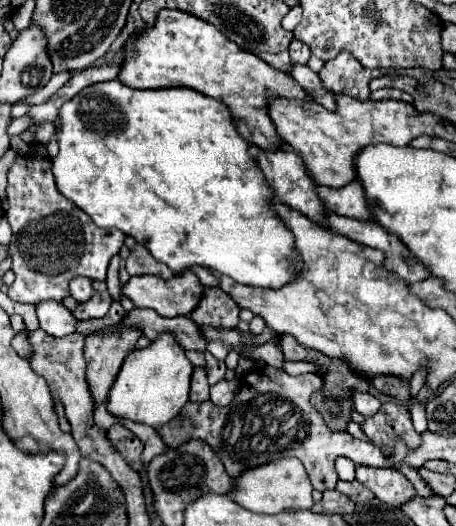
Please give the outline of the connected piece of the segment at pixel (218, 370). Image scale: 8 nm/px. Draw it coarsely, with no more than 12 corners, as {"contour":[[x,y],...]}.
{"contour":[[205,352],[209,384],[223,380],[227,366],[211,352]]}

